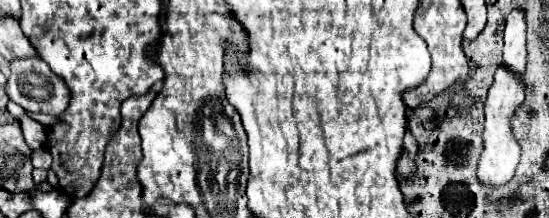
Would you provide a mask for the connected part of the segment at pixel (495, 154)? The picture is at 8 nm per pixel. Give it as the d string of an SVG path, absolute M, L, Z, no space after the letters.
M500 65L500 69L496 71L494 83L488 91L488 99L486 99L486 123L484 123L484 151L480 157L480 165L478 165L478 179L482 183L490 183L490 185L502 185L506 181L510 181L514 177L518 159L520 159L520 147L516 143L516 139L512 137L512 129L510 129L510 117L516 111L516 107L524 101L524 91L526 91L526 83L522 79L522 75L512 75L512 71L508 71L508 67Z

